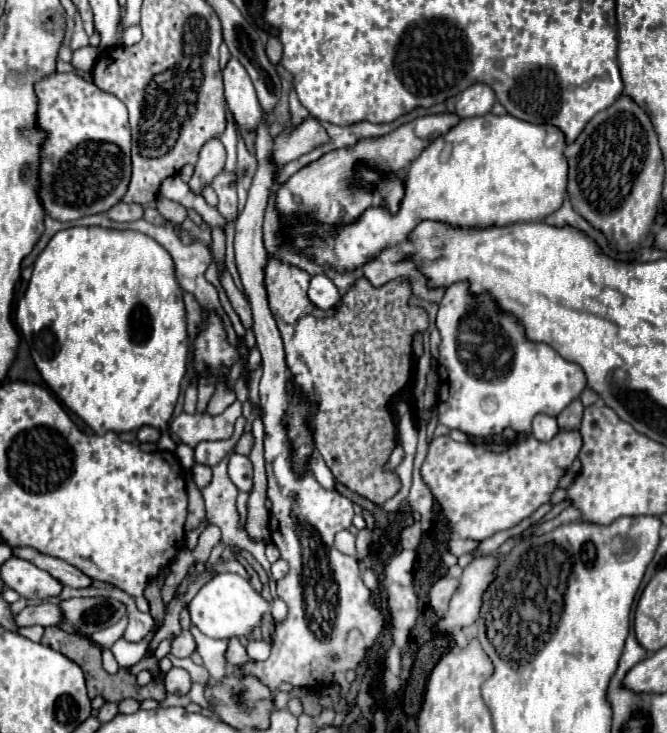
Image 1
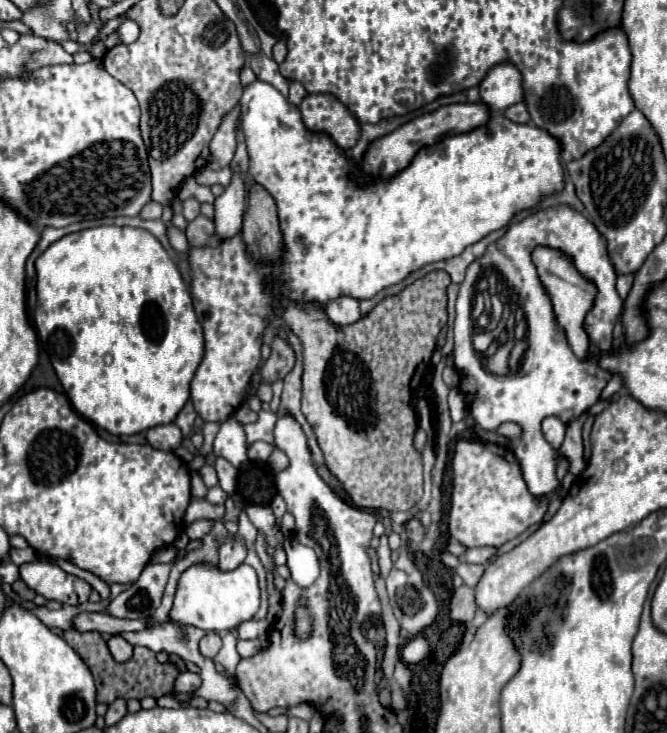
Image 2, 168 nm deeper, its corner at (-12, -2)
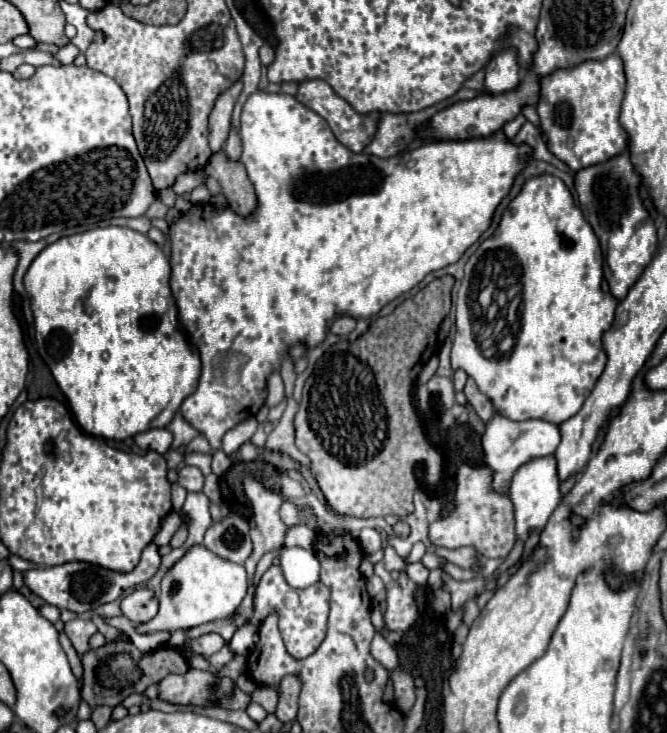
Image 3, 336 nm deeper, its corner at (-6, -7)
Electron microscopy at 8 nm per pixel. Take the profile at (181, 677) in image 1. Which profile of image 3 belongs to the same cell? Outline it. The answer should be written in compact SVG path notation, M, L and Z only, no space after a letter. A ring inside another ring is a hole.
M190 668L186 674L168 674L160 682L160 698L172 704L218 704L218 700L232 690L234 682L218 678L214 672L200 672Z

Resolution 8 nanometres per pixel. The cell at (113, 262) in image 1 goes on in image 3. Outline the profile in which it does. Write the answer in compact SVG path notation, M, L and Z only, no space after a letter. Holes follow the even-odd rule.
M122 226L94 228L46 246L30 264L24 284L32 302L36 346L70 402L84 432L126 440L150 428L166 428L182 400L196 388L200 356L178 322L170 290L170 262L148 236Z

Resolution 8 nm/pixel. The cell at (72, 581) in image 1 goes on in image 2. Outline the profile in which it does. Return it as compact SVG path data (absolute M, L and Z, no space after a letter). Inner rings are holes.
M10 547L10 561L16 563L16 565L22 565L22 563L30 563L30 561L36 561L36 553L26 547L26 549L16 549L16 547Z

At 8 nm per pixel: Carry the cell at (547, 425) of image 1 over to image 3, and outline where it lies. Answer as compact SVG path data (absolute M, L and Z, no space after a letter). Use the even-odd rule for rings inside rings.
M494 414L490 424L486 426L486 432L482 436L482 448L484 448L484 462L494 472L494 490L506 492L510 486L512 474L522 466L524 462L554 454L560 444L560 430L558 426L546 422L546 420L524 420L524 422L512 422L504 416Z

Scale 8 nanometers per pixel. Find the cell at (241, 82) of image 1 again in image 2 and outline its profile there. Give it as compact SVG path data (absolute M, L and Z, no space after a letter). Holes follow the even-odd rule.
M256 79L244 89L240 105L240 121L250 161L248 173L276 201L284 253L280 263L256 263L240 233L224 239L218 247L194 247L188 251L188 265L192 271L190 295L206 339L206 353L192 379L190 399L204 421L224 423L246 399L252 375L262 359L260 347L264 325L268 325L274 311L280 313L274 305L274 287L292 301L318 303L320 307L326 307L328 301L338 299L340 295L358 301L372 299L382 289L404 281L412 271L460 255L468 245L480 241L490 231L506 227L516 211L528 209L542 197L564 187L560 143L548 135L548 131L532 123L520 125L506 119L502 111L494 111L486 125L470 133L444 137L434 145L422 147L410 165L394 177L370 177L368 181L360 171L364 183L356 183L350 175L358 171L358 165L346 159L344 151L326 133L306 129L300 109L288 103L288 99L270 83Z

